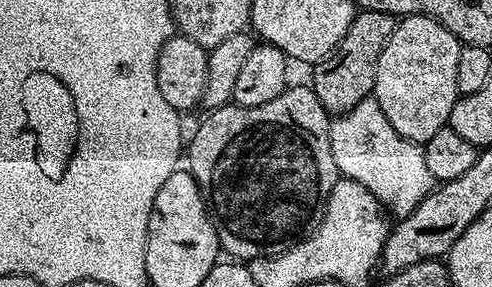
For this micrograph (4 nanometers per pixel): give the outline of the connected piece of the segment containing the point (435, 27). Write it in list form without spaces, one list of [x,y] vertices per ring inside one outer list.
[[[405,16],[399,21],[390,34],[390,42],[382,50],[382,58],[378,58],[378,74],[374,98],[378,106],[382,106],[382,114],[410,142],[423,145],[438,130],[448,127],[450,110],[454,110],[454,102],[458,99],[458,54],[462,45],[459,38],[446,26],[442,26],[429,16]]]

